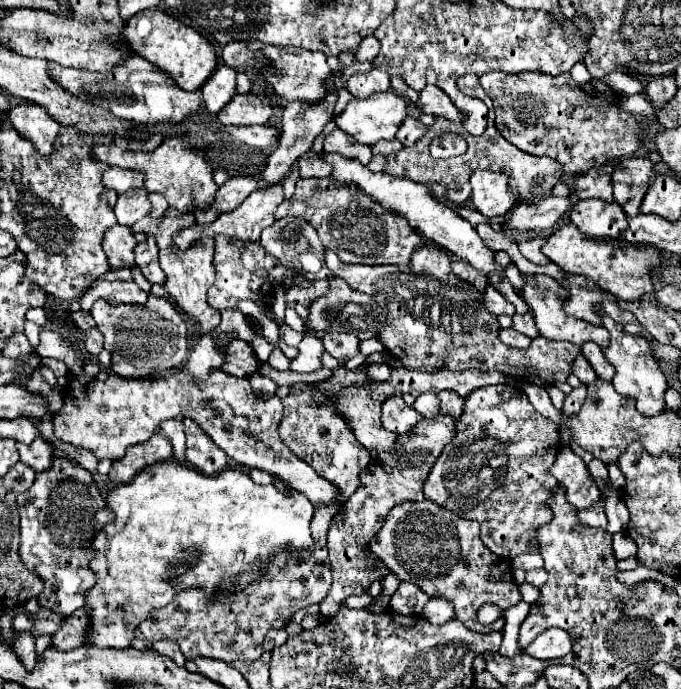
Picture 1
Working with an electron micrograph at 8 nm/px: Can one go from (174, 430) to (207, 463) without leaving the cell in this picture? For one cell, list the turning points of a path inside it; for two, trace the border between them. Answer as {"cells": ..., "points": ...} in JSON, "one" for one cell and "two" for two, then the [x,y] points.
{"cells":"two","points":[[185,432],[187,443],[186,464]]}

